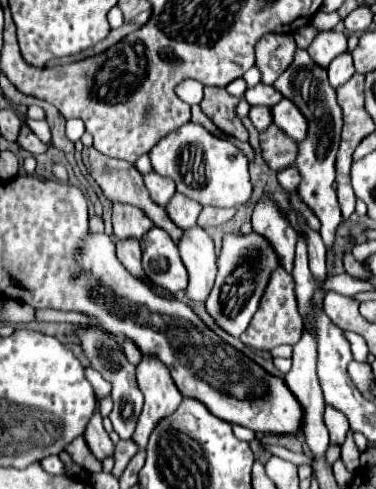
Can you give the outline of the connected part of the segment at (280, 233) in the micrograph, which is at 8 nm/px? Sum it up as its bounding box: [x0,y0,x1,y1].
[251,197,297,273]

